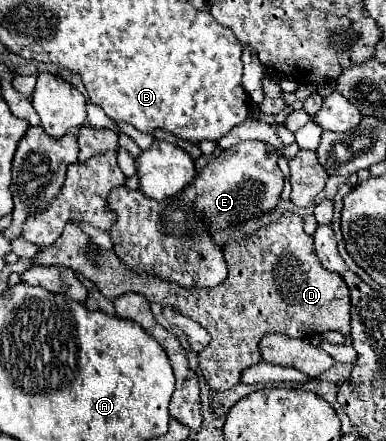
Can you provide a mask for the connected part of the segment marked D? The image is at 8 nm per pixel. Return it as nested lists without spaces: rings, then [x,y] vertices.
[[[283,212],[275,222],[247,238],[229,240],[223,246],[229,272],[215,288],[187,288],[155,274],[135,274],[113,250],[99,250],[97,266],[93,266],[87,254],[83,254],[87,246],[93,246],[89,236],[77,224],[67,224],[55,246],[35,254],[31,266],[67,266],[93,280],[109,300],[115,300],[127,290],[135,290],[149,298],[149,302],[173,306],[199,322],[211,334],[211,342],[199,352],[199,366],[211,390],[229,390],[237,386],[245,368],[263,362],[259,342],[265,334],[275,332],[289,338],[313,338],[327,330],[349,334],[351,328],[349,288],[341,274],[321,266],[313,250],[313,238],[303,230],[303,220],[295,212]]]

